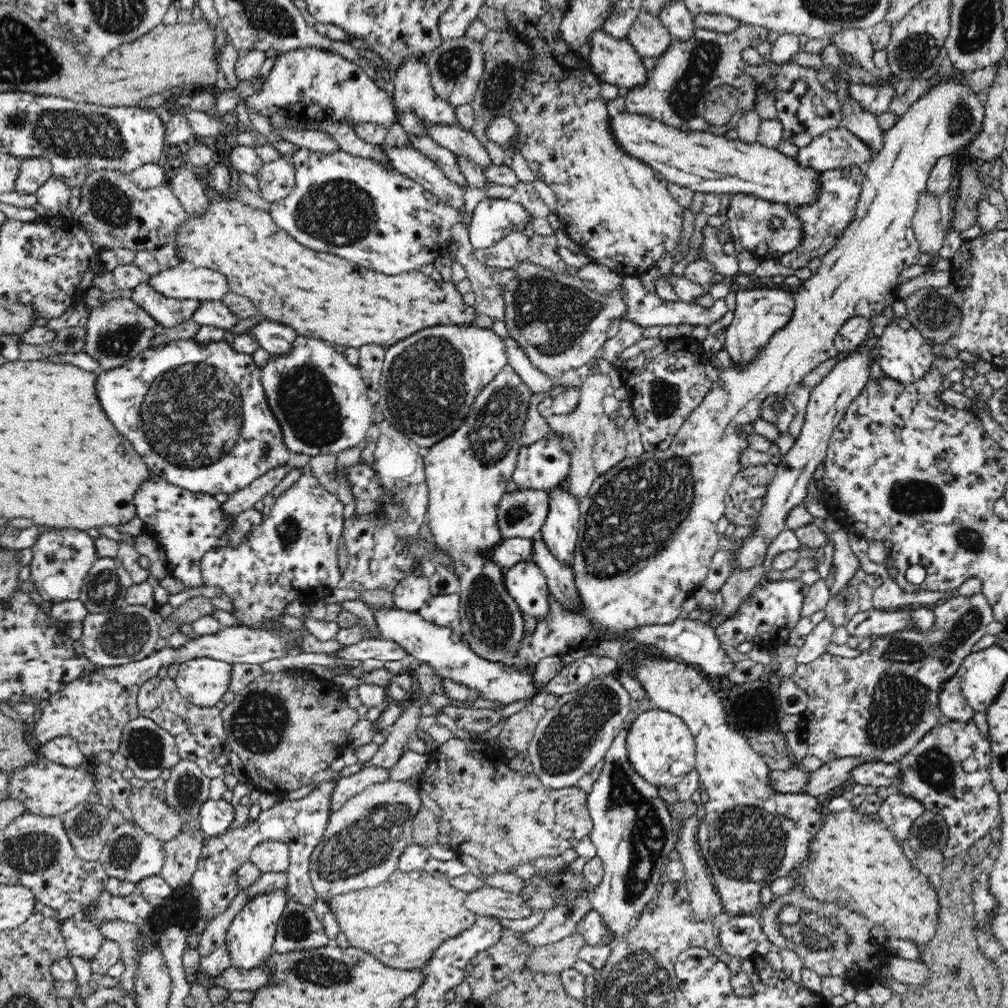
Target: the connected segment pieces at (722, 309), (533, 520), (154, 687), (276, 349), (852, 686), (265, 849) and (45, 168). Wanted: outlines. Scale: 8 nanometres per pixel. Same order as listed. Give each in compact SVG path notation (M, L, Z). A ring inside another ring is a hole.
M622 277L621 286L619 287L622 293L622 299L624 299L624 305L626 305L626 316L623 319L632 321L634 324L642 326L642 328L648 328L648 326L670 326L670 324L692 324L693 326L710 326L712 322L720 320L724 316L725 312L728 312L728 306L724 299L714 300L712 306L706 309L698 303L686 303L683 301L664 301L656 292L650 292L646 290L644 284L640 278L636 277Z
M541 489L506 492L496 510L500 537L533 539L546 520L548 500L549 495Z
M158 675L148 679L137 695L139 715L150 718L157 726L164 728L175 739L182 760L196 764L210 779L226 775L227 737L223 728L221 711L216 707L199 707L185 701L177 690L175 679L160 678Z
M266 318L246 329L244 334L254 337L259 348L264 349L270 355L287 354L298 335L292 327Z
M976 592L972 596L955 595L934 606L935 623L927 632L913 628L889 635L878 636L870 647L854 658L828 653L808 663L797 663L793 679L808 698L808 708L800 715L797 734L806 742L808 754L824 763L842 758L858 758L866 762L896 764L910 753L930 728L935 728L943 719L939 710L938 696L941 684L954 676L961 662L968 656L970 648L984 634L986 626L994 622L995 616L988 599Z
M267 841L250 852L250 860L264 872L284 872L289 866L289 847L282 842Z
M36 156L21 159L15 190L34 194L46 180L53 176L53 166L47 158Z

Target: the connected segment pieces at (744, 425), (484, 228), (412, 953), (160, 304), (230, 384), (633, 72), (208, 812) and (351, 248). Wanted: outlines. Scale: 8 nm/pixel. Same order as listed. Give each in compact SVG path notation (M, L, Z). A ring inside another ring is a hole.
M944 81L934 85L928 93L920 97L914 102L908 110L900 116L896 121L896 124L890 130L883 132L883 147L880 152L874 156L864 167L865 177L862 181L861 194L859 201L857 202L857 208L855 211L855 218L850 222L850 225L846 228L846 231L839 238L838 243L822 258L822 265L819 266L814 272L813 276L799 285L795 285L796 292L793 293L795 301L795 309L792 318L784 328L781 328L775 335L770 338L768 346L762 349L762 352L756 356L756 360L752 360L750 363L746 363L746 368L737 368L735 364L730 364L726 370L723 370L719 374L719 380L712 387L710 392L703 398L702 402L689 414L688 420L685 420L680 427L680 430L675 434L675 437L670 443L670 446L666 450L660 451L644 451L640 456L636 458L626 457L622 462L618 462L608 470L600 475L597 475L596 480L592 483L590 491L586 497L583 497L579 501L580 518L578 520L578 534L576 540L576 548L574 548L574 560L570 562L570 569L572 569L572 577L574 577L574 587L576 587L576 593L578 593L578 606L574 610L569 610L561 602L558 602L553 597L551 592L548 592L548 598L546 598L546 607L548 607L548 613L542 618L536 618L536 626L533 631L523 631L522 638L520 638L520 644L518 644L518 650L516 650L516 656L512 660L512 664L504 664L508 669L516 669L516 671L530 671L533 672L536 664L546 658L546 656L559 656L562 657L565 654L570 654L580 648L589 648L598 644L602 640L618 640L622 636L626 635L628 631L633 631L635 628L640 628L646 625L657 625L657 624L672 624L681 614L684 612L682 604L686 602L687 598L693 596L693 592L702 587L702 582L708 574L708 566L714 556L715 552L720 550L722 545L723 535L719 534L716 529L718 520L725 514L725 500L727 499L728 487L732 484L736 473L740 470L740 463L738 458L742 454L742 450L748 447L748 441L746 436L753 432L752 422L756 418L760 418L760 406L768 403L770 400L778 398L779 396L784 397L786 393L789 393L789 389L800 384L804 380L809 372L814 372L818 365L824 365L830 359L837 358L840 354L835 348L833 342L836 334L838 334L839 328L852 317L866 317L871 319L873 316L882 313L882 309L886 308L889 304L891 305L895 300L898 299L897 287L898 287L898 276L903 270L906 270L909 266L918 265L922 262L922 250L920 244L915 238L913 227L911 226L914 213L916 213L918 202L918 196L920 196L922 190L927 188L928 177L931 168L934 168L934 164L938 162L940 156L946 156L948 154L957 154L965 149L969 141L977 136L978 132L982 130L982 122L984 118L985 105L983 103L984 94L978 94L972 91L968 85L962 83L956 83L956 81Z
M486 199L476 205L467 228L473 251L499 242L507 232L524 229L530 214L514 199Z
M397 868L378 886L338 894L327 901L328 911L336 915L340 932L345 934L350 946L369 952L387 967L414 970L422 968L432 958L432 952L438 948L438 944L474 924L478 916L462 903L466 894L467 892L454 888L447 877L428 875L424 868L412 872Z
M146 281L136 286L130 295L131 299L164 329L176 327L192 319L192 312L200 304L196 299L178 300L157 294Z
M230 337L222 339L220 342L213 342L214 344L197 344L194 339L188 340L175 340L170 341L168 344L158 343L155 348L149 348L143 351L138 357L125 362L122 366L110 368L110 370L101 369L96 376L96 397L100 401L102 410L106 413L108 419L116 430L126 436L134 450L138 450L138 454L144 458L144 462L148 464L148 468L153 476L160 476L162 479L167 480L170 484L184 487L189 492L202 492L203 494L217 495L219 493L226 493L229 496L233 493L243 490L249 484L252 484L262 474L266 474L272 468L286 465L290 453L289 448L284 442L280 425L274 413L270 411L266 397L264 397L264 389L260 380L260 367L252 360L250 354L242 354L235 352L230 344Z
M602 28L594 30L586 42L590 46L588 62L601 81L632 88L646 82L647 70L628 40L614 38Z
M208 798L198 812L198 826L208 837L219 837L226 833L230 822L234 820L234 808L223 799Z
M300 146L291 154L279 153L279 156L294 165L296 184L286 198L270 204L269 214L278 228L290 234L302 247L338 256L387 276L419 271L424 264L449 256L449 245L453 242L451 229L462 223L465 211L450 207L425 186L392 166L388 168L377 160L354 156L341 148L322 154Z

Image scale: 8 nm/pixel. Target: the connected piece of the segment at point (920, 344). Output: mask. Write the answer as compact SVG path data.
M908 318L892 319L892 322L884 329L882 335L874 340L874 343L878 347L877 363L880 365L882 374L904 385L924 378L933 367L935 356L932 348L935 342L922 336L922 333L912 326Z

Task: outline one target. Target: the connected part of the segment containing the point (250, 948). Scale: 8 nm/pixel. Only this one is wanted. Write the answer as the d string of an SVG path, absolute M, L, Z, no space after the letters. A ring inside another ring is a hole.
M274 888L270 892L262 892L249 896L242 910L232 919L227 930L226 943L233 966L252 969L262 964L264 958L270 956L277 933L277 924L282 916L290 896L284 888Z

